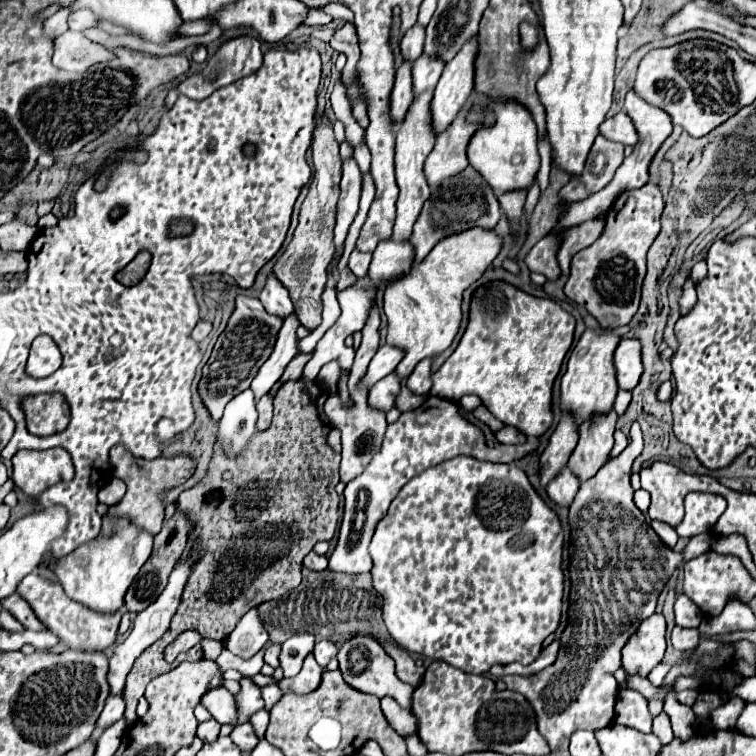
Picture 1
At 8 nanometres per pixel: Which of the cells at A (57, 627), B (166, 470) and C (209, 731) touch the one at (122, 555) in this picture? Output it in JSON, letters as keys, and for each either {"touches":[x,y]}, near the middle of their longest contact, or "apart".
{"A":{"touches":[85,605]},"B":{"touches":[131,524]},"C":"apart"}

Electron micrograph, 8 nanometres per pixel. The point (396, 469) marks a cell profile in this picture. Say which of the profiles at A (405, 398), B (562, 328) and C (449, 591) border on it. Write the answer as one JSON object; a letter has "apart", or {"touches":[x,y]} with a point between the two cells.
{"A":{"touches":[417,407]},"B":{"touches":[443,398]},"C":{"touches":[415,477]}}

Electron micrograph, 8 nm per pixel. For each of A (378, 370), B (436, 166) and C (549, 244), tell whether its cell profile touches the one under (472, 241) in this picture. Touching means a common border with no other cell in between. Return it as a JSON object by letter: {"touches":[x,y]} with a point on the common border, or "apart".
{"A":{"touches":[401,350]},"B":"apart","C":"apart"}

